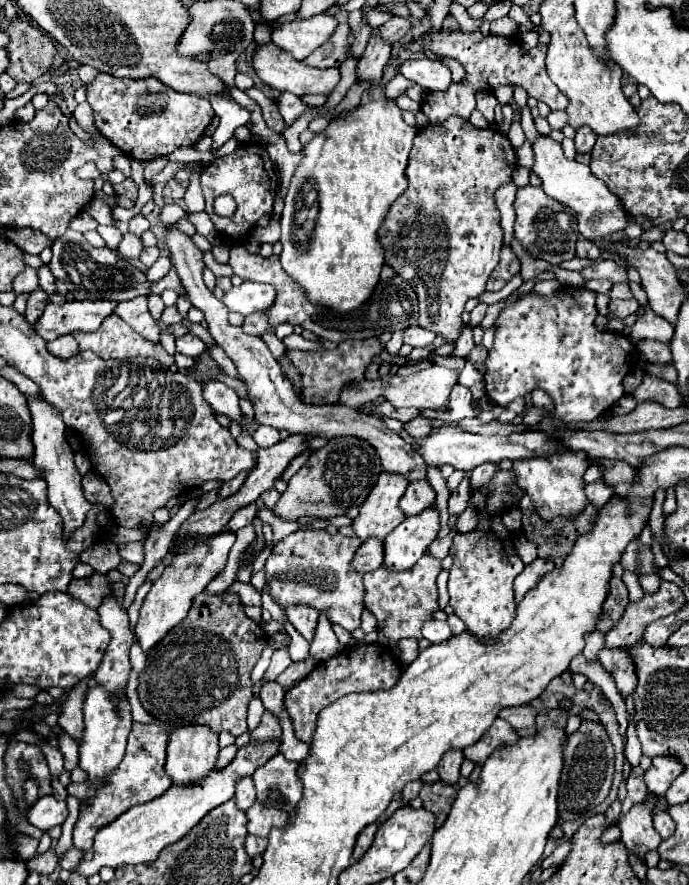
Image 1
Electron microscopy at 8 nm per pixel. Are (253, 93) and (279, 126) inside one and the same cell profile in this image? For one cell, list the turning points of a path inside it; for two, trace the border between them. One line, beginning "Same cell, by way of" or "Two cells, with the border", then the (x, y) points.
Same cell, by way of (276, 119)

